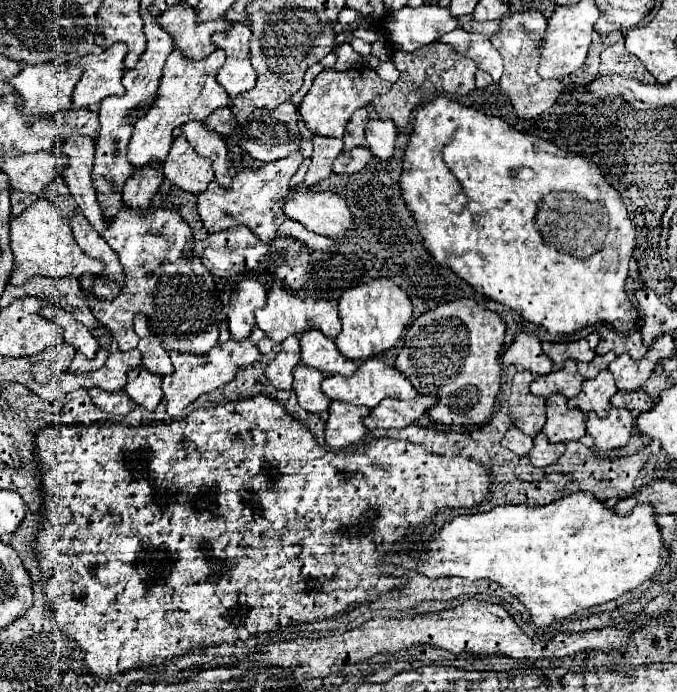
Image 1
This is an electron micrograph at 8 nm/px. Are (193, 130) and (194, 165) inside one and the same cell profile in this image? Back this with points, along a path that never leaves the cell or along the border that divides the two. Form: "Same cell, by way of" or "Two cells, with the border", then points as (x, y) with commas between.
Two cells, with the border (182, 135), (193, 146), (194, 151), (197, 151), (198, 155), (210, 159), (213, 163), (214, 181)

